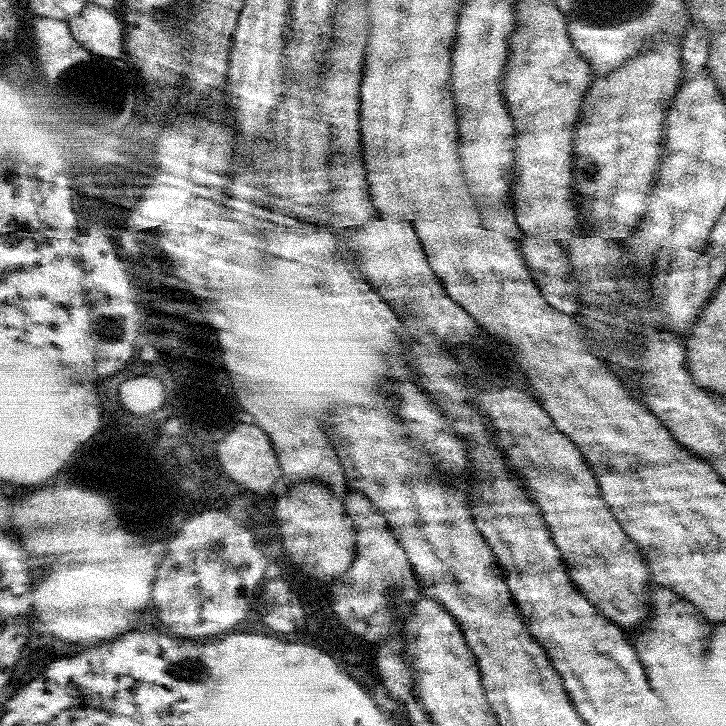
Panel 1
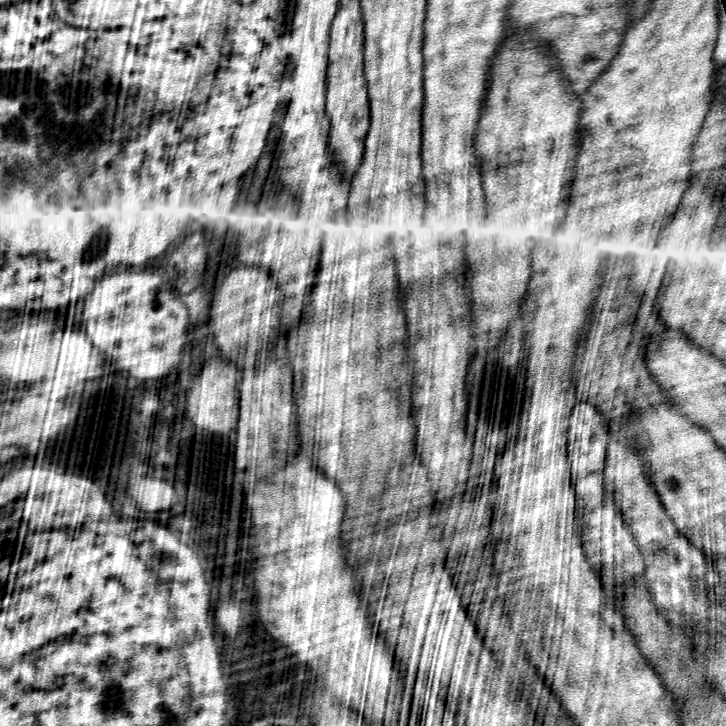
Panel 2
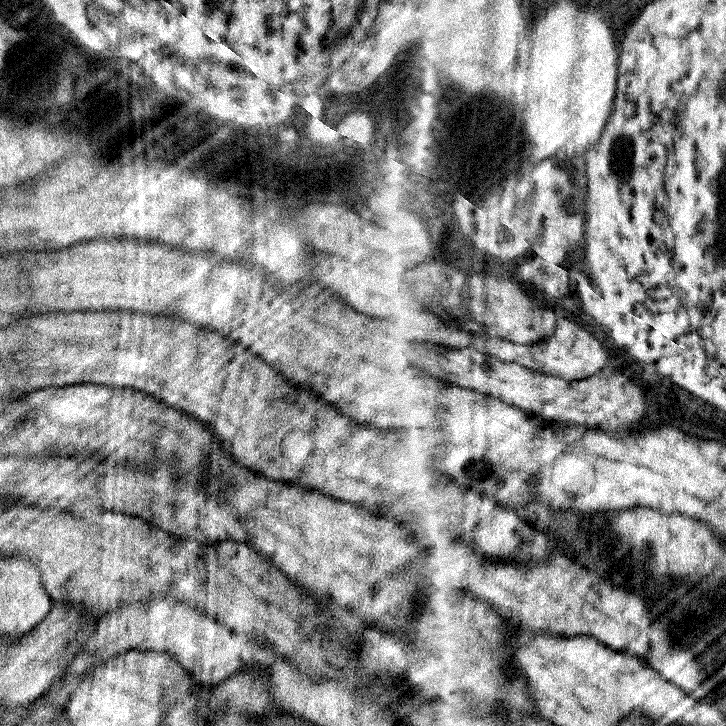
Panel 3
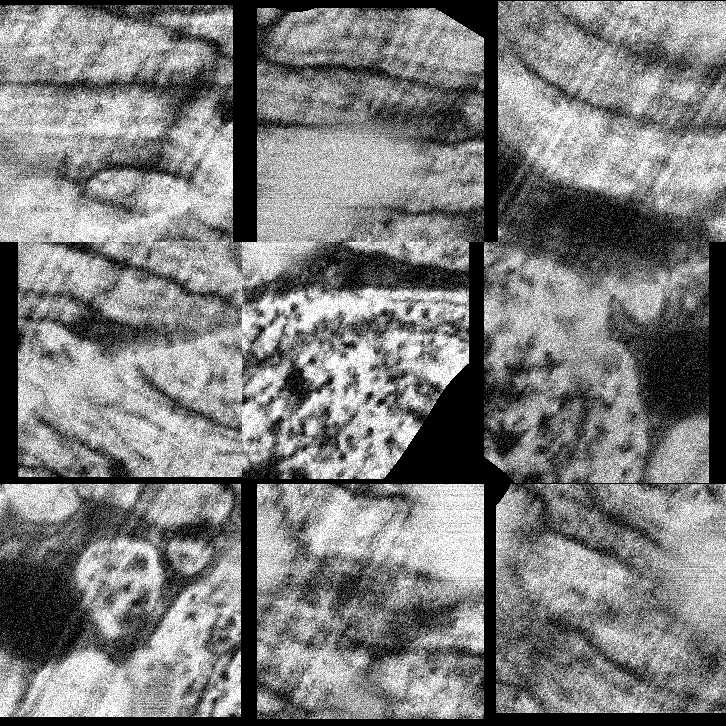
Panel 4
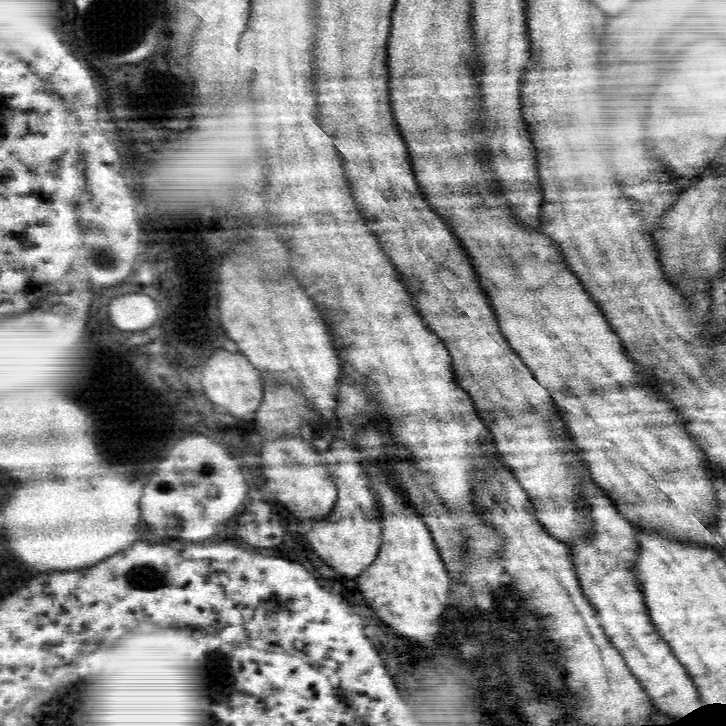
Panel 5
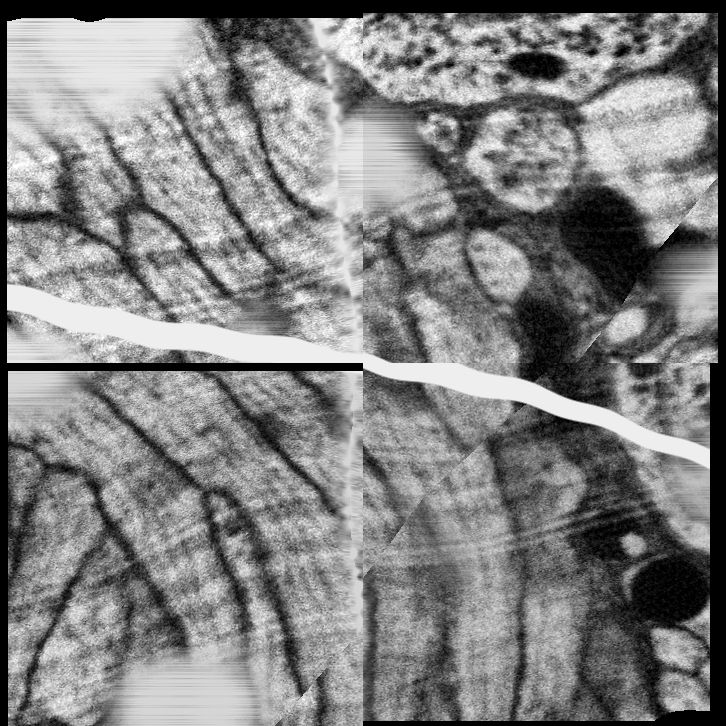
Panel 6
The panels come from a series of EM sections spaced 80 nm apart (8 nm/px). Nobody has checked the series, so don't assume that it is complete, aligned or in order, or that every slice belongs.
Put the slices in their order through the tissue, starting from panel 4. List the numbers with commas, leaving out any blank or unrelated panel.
4, 3, 5, 6, 1, 2

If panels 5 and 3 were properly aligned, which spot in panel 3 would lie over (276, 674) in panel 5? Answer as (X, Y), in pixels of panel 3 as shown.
(721, 308)

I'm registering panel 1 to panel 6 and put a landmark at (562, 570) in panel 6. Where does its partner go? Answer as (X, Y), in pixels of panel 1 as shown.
(181, 143)

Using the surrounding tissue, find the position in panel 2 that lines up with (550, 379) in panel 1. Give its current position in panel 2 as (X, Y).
(537, 351)

